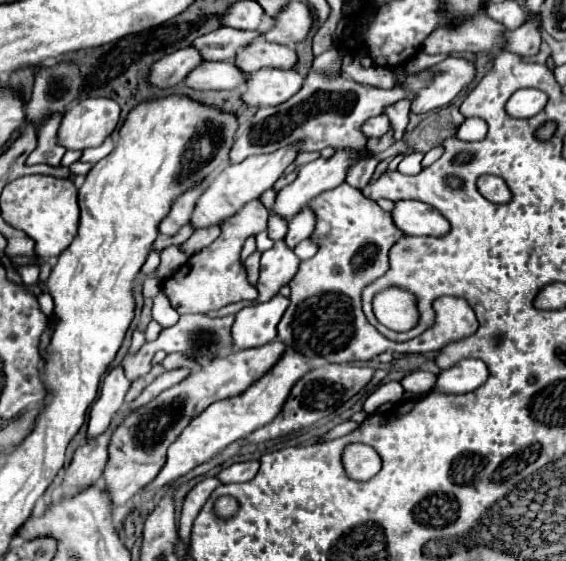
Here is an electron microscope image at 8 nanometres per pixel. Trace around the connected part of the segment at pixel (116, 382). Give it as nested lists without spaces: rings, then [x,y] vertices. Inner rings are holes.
[[[117,364],[115,368],[111,368],[101,384],[97,400],[91,404],[87,436],[99,436],[107,430],[113,414],[123,406],[129,388],[131,388],[131,380],[125,376],[123,366]]]

